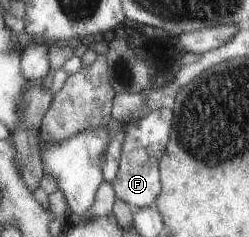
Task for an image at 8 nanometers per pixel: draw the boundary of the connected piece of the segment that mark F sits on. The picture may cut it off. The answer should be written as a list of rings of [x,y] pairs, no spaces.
[[[164,106],[146,113],[131,127],[125,130],[118,158],[116,176],[111,185],[114,196],[128,206],[142,208],[153,203],[161,186],[158,174],[158,164],[172,128],[172,110]]]

